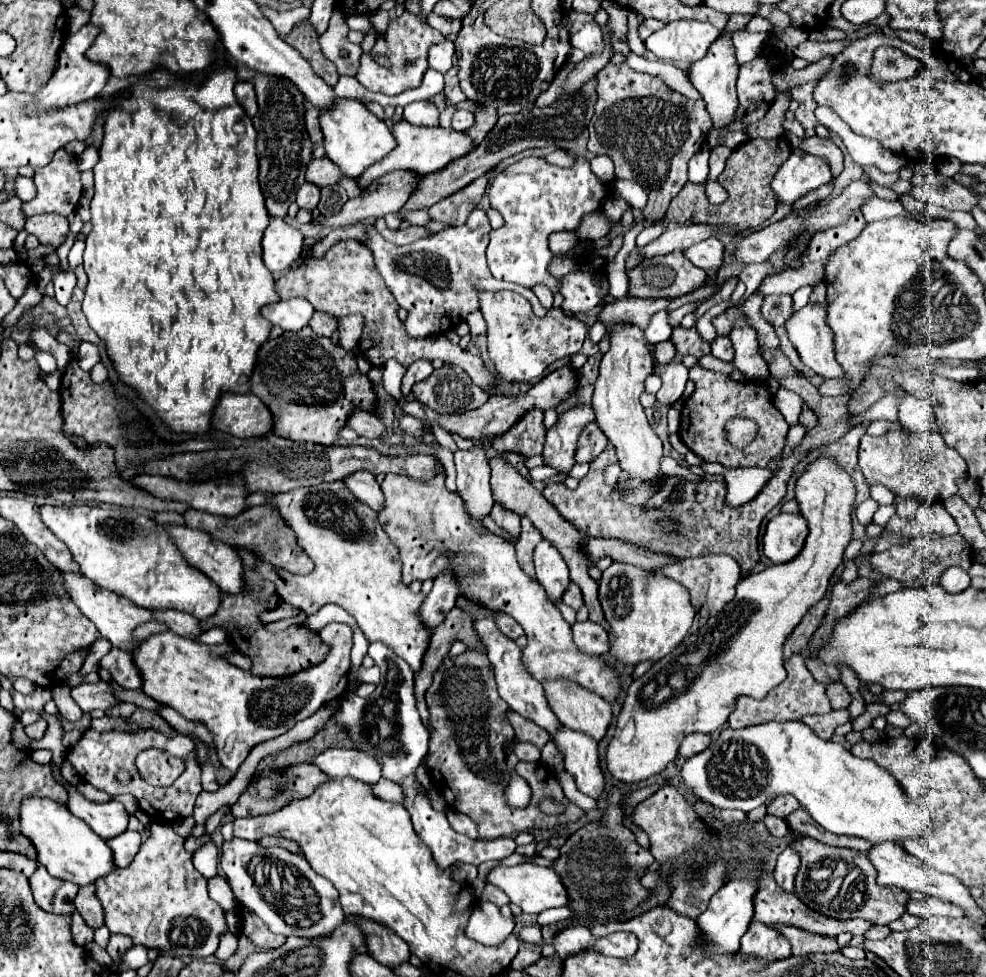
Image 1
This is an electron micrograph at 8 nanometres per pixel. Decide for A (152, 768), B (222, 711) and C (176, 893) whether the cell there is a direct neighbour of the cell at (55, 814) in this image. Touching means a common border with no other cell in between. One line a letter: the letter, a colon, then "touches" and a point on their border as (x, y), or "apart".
A: apart
B: apart
C: touches (105, 875)

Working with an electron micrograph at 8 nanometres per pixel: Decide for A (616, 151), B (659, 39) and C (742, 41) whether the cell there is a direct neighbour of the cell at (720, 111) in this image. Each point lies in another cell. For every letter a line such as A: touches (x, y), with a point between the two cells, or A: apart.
A: touches (708, 112)
B: touches (707, 51)
C: touches (734, 50)

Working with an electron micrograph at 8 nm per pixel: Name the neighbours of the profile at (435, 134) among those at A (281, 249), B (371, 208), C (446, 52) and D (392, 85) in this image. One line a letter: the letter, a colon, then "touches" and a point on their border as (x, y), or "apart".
A: apart
B: touches (391, 171)
C: apart
D: apart

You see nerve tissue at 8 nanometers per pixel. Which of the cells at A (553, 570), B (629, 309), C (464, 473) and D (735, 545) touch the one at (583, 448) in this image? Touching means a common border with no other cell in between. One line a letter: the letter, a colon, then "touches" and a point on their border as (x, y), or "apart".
A: apart
B: apart
C: apart
D: touches (600, 452)

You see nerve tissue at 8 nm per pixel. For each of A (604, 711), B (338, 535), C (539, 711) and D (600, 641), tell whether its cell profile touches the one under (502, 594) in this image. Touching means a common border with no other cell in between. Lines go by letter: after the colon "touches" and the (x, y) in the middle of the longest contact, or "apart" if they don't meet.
A: touches (581, 686)
B: touches (397, 549)
C: touches (527, 670)
D: touches (578, 647)

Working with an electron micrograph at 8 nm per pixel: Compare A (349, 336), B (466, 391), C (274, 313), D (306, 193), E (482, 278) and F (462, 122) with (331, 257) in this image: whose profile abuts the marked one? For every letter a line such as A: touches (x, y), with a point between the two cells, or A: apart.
A: touches (363, 322)
B: touches (467, 374)
C: touches (304, 299)
D: apart
E: touches (381, 275)
F: apart

